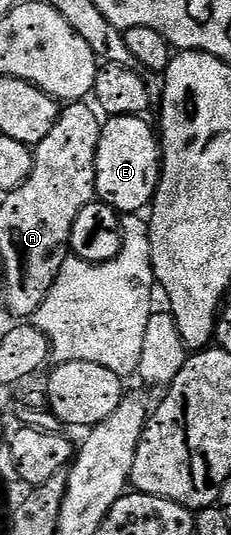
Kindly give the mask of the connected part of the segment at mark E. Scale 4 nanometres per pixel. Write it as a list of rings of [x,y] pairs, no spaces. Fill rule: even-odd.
[[[109,117],[103,123],[96,161],[96,198],[110,204],[121,215],[147,211],[162,177],[162,142],[147,117]]]

